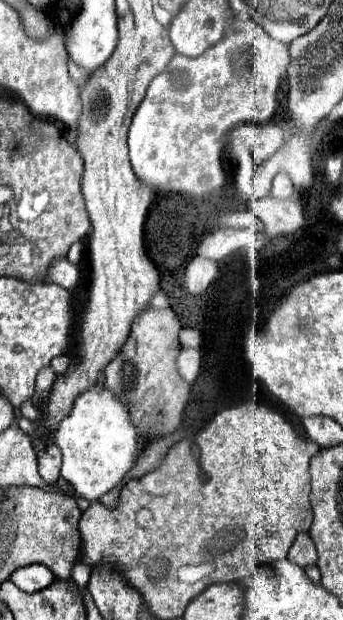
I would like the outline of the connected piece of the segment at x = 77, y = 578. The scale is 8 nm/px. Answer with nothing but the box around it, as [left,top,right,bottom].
[71,563,91,593]

